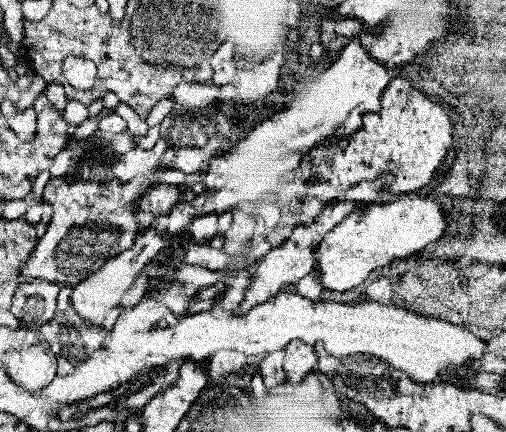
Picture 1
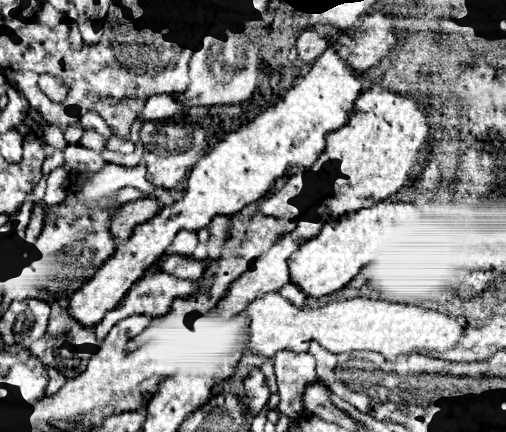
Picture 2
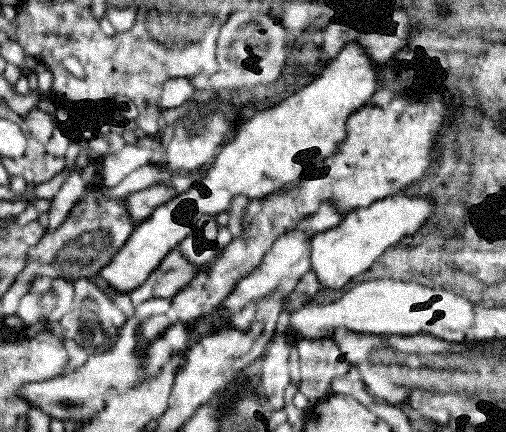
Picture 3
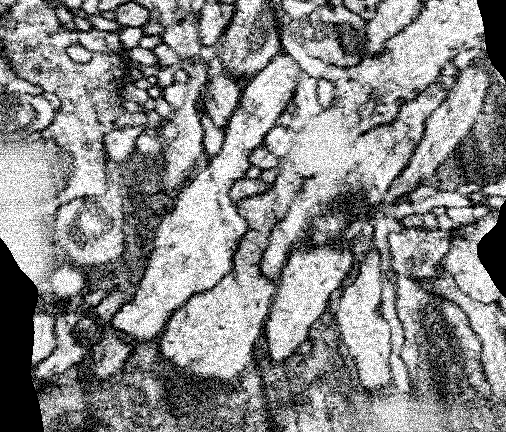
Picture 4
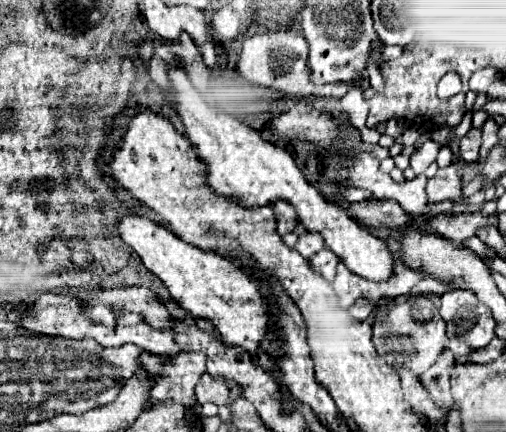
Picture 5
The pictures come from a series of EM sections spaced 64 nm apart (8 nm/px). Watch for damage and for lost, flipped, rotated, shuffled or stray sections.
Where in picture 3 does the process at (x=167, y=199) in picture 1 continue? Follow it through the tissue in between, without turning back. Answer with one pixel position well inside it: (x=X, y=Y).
(x=140, y=204)

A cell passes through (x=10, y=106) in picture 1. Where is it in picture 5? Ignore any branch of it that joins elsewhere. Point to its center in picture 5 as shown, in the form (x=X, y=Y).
(x=469, y=145)

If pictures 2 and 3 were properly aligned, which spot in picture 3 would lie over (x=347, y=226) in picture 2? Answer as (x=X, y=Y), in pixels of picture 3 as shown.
(x=373, y=208)

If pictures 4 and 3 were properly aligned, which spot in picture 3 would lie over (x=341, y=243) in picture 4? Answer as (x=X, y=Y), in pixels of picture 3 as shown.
(x=303, y=298)

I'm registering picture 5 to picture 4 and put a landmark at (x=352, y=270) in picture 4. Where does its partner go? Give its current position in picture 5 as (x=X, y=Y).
(x=180, y=304)

